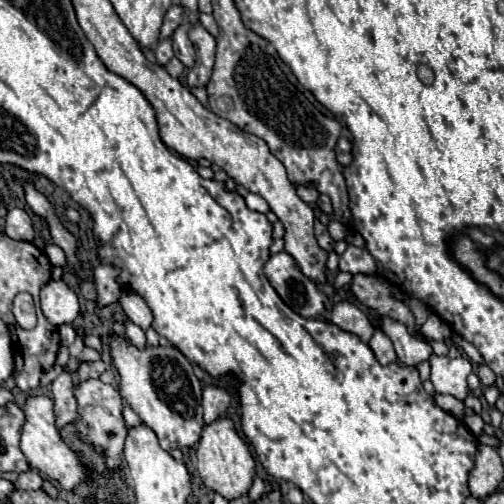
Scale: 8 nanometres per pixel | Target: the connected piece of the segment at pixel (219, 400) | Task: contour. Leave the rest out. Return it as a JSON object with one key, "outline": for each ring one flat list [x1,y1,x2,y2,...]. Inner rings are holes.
{"outline":[[208,385,202,395,202,407,204,407,204,423,214,423,226,413,226,407,230,405,230,393,220,387]]}

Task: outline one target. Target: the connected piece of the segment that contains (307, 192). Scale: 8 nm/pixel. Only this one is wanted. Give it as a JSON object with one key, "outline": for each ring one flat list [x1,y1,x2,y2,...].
{"outline":[[306,185,306,187,296,187,296,191,298,191,298,197,302,199,302,201,306,201,306,203,314,203,316,199,318,199,318,189,314,187,314,185]]}

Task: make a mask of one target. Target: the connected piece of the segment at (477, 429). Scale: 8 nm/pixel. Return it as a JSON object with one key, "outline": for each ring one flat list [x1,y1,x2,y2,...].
{"outline":[[478,414,466,415,464,422,470,431,475,435,479,436,483,432,484,421]]}

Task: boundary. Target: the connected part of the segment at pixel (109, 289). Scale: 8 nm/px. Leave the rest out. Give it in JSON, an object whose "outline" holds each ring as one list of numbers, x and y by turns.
{"outline":[[100,265,94,271,94,283,96,283,96,305,98,307,108,307,114,301,118,301,122,293,122,285,118,283,118,269,110,265]]}

